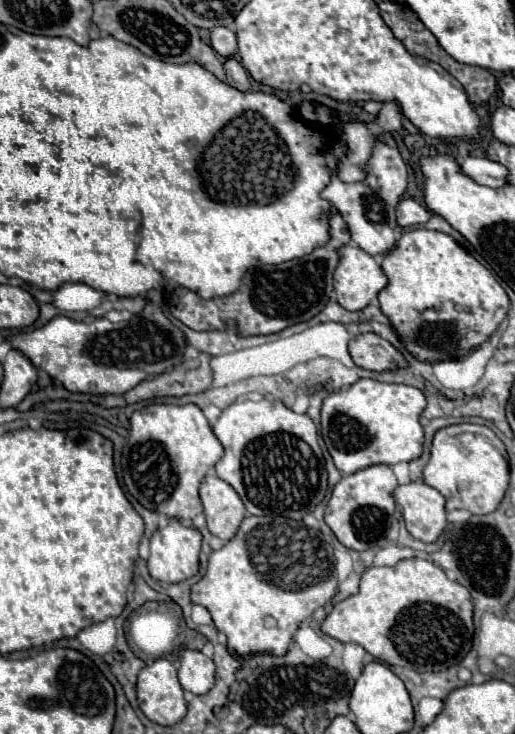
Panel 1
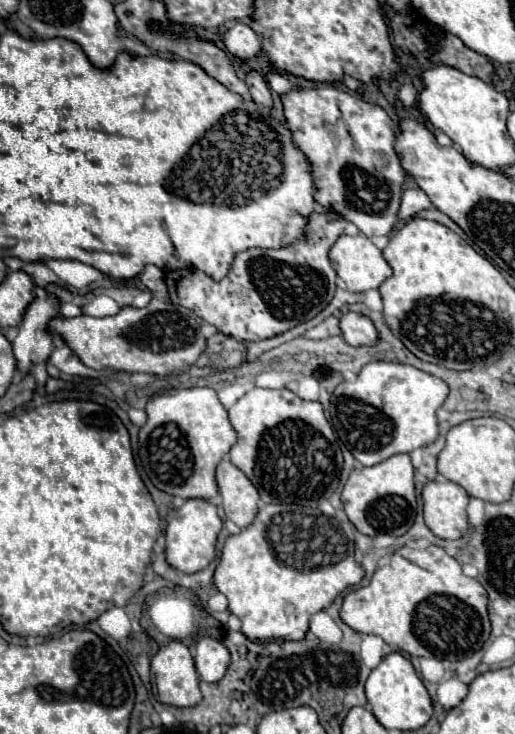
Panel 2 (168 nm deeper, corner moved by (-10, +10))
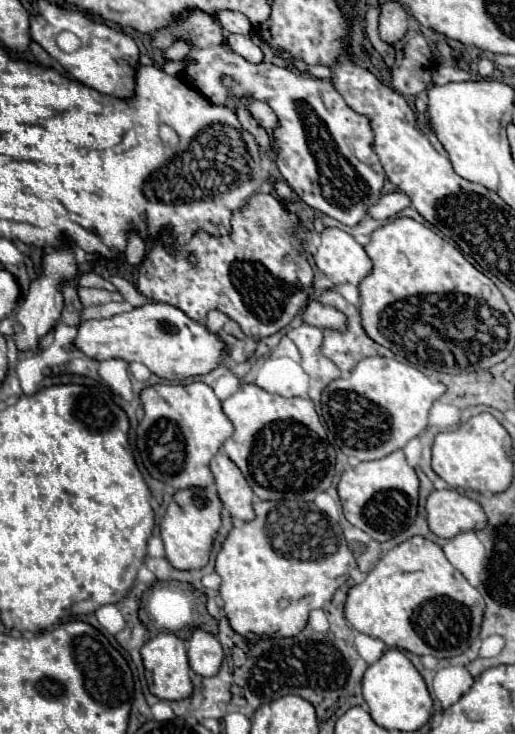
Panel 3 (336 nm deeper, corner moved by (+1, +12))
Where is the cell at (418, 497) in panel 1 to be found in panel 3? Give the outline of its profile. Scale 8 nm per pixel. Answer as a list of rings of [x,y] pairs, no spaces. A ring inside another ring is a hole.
[[[432,490],[426,500],[428,526],[438,538],[452,538],[486,524],[484,510],[456,490]]]

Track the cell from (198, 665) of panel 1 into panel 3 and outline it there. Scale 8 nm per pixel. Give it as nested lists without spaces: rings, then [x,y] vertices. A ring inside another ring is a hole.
[[[196,630],[188,644],[188,660],[190,668],[200,676],[214,676],[220,670],[224,652],[216,636]]]

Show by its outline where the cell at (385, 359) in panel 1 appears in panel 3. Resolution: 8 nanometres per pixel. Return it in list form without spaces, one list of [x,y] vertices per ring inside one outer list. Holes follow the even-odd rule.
[[[310,300],[304,308],[304,322],[318,328],[332,328],[336,332],[344,332],[348,328],[348,318],[344,312],[332,306],[324,306],[316,300]]]

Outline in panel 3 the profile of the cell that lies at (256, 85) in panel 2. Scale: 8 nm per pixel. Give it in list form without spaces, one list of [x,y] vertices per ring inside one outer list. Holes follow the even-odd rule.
[[[250,98],[250,100],[248,100],[248,110],[252,112],[252,116],[254,116],[254,118],[256,118],[256,120],[266,128],[266,130],[276,128],[278,120],[276,120],[276,114],[272,112],[272,108],[270,108],[268,104]]]

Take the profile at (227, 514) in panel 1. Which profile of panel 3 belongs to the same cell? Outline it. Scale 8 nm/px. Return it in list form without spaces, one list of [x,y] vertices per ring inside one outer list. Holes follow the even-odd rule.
[[[216,454],[210,460],[210,470],[214,474],[214,482],[216,482],[222,506],[232,514],[232,518],[242,520],[242,522],[252,520],[254,492],[250,490],[238,466],[226,454]]]

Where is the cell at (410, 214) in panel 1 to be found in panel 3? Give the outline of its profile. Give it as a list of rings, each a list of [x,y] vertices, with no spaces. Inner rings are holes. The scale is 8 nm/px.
[[[390,192],[384,194],[372,208],[370,208],[370,216],[376,220],[388,220],[394,218],[400,210],[410,206],[410,198],[404,192]]]

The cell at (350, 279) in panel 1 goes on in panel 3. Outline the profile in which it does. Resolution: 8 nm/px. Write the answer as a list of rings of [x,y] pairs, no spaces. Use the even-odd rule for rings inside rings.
[[[326,228],[322,232],[322,242],[314,260],[334,284],[358,286],[372,270],[372,260],[368,258],[364,246],[338,228]]]

